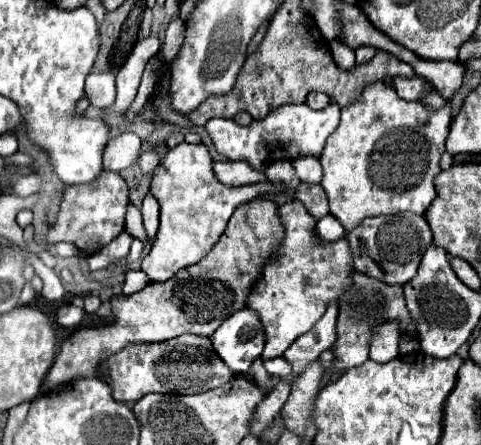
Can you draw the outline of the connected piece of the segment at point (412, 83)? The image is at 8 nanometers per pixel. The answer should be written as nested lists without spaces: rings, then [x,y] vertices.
[[[411,76],[411,78],[395,78],[393,88],[403,100],[421,100],[429,92],[435,92],[435,86],[429,80],[423,80],[421,76]]]

